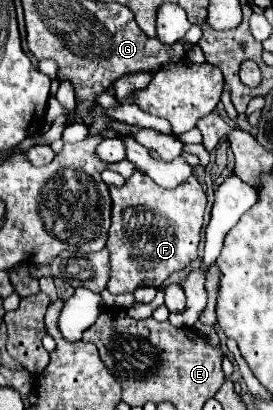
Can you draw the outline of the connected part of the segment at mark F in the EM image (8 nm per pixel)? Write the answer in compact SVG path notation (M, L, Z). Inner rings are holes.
M135 171L123 187L109 187L109 191L113 199L107 239L107 249L111 253L109 293L133 293L145 285L161 287L171 273L183 271L197 259L207 195L195 177L189 177L189 181L183 181L175 189L161 189L141 171Z

